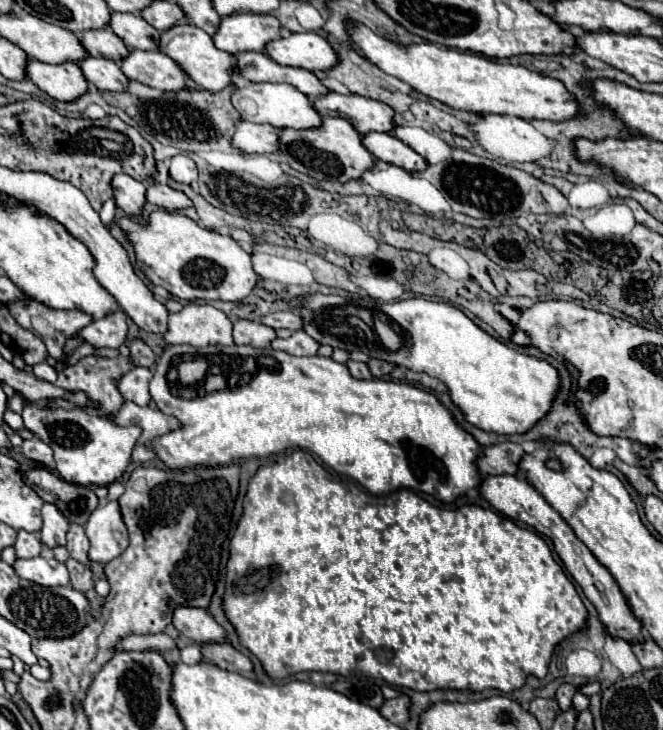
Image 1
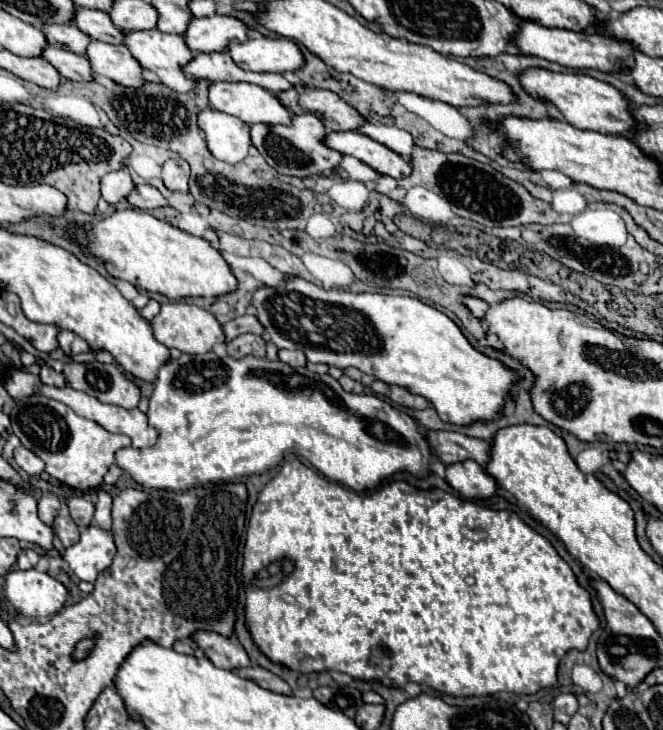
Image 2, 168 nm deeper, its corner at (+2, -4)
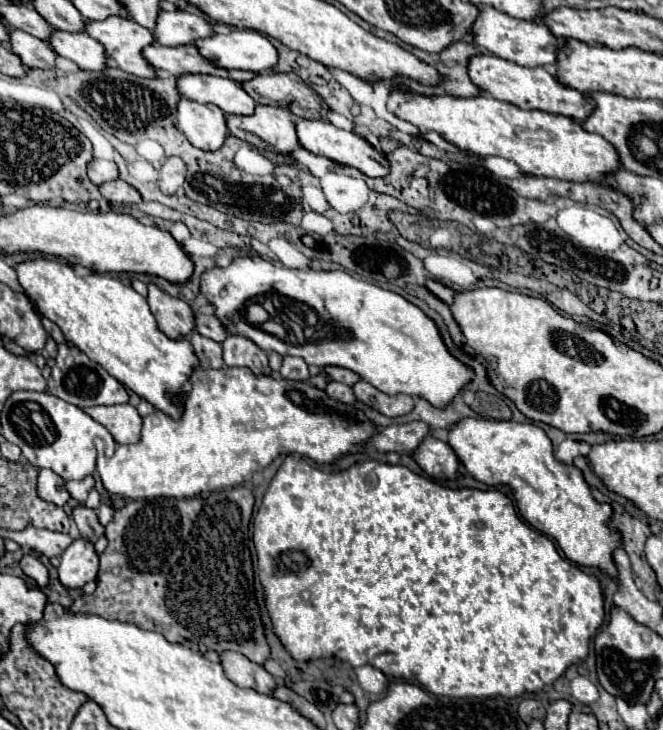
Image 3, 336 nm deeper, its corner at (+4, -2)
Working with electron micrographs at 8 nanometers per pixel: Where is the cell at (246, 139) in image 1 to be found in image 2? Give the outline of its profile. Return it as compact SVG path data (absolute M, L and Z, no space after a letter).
M204 110L198 118L200 128L206 132L208 150L228 164L238 164L248 156L248 148L252 146L250 126L236 116Z

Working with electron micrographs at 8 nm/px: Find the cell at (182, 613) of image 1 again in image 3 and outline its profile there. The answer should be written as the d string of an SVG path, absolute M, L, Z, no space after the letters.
M224 652L222 666L226 670L226 676L240 688L252 688L266 696L272 696L276 690L276 680L262 666L246 660L246 656L238 652Z

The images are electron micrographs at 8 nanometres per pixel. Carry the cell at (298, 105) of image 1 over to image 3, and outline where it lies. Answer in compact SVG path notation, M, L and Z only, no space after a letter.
M184 74L176 78L176 88L182 98L200 102L200 104L216 104L226 114L242 114L248 116L254 112L254 100L246 96L238 82L210 76L210 74Z

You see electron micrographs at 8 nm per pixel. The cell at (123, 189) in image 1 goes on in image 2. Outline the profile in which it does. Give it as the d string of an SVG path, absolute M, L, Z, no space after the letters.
M124 170L110 172L102 178L102 198L108 204L118 204L128 198L128 194L134 190L132 178L128 180L128 174Z

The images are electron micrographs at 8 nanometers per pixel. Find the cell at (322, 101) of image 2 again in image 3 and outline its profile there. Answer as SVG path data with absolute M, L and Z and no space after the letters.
M256 74L252 80L240 84L256 104L276 104L288 108L298 118L316 120L318 116L324 120L330 110L322 98L306 86L296 74Z

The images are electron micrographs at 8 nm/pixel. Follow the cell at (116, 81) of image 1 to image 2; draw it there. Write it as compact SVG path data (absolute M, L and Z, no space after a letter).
M46 48L42 54L48 62L52 62L52 66L56 66L56 70L60 70L60 74L66 80L74 80L74 82L92 82L92 66L88 62L88 58L72 54L68 50L56 50L56 48Z

